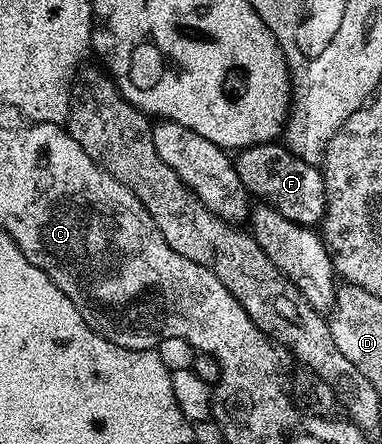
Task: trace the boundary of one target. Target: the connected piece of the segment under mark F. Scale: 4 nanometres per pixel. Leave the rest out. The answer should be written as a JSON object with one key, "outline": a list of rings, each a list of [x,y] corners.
{"outline":[[[273,141],[246,146],[234,155],[233,161],[237,176],[241,176],[248,195],[255,197],[256,194],[259,200],[281,212],[281,216],[302,226],[315,228],[322,223],[327,207],[325,180],[322,169],[318,165],[310,166],[303,158],[306,157],[297,156],[296,151]]]}

